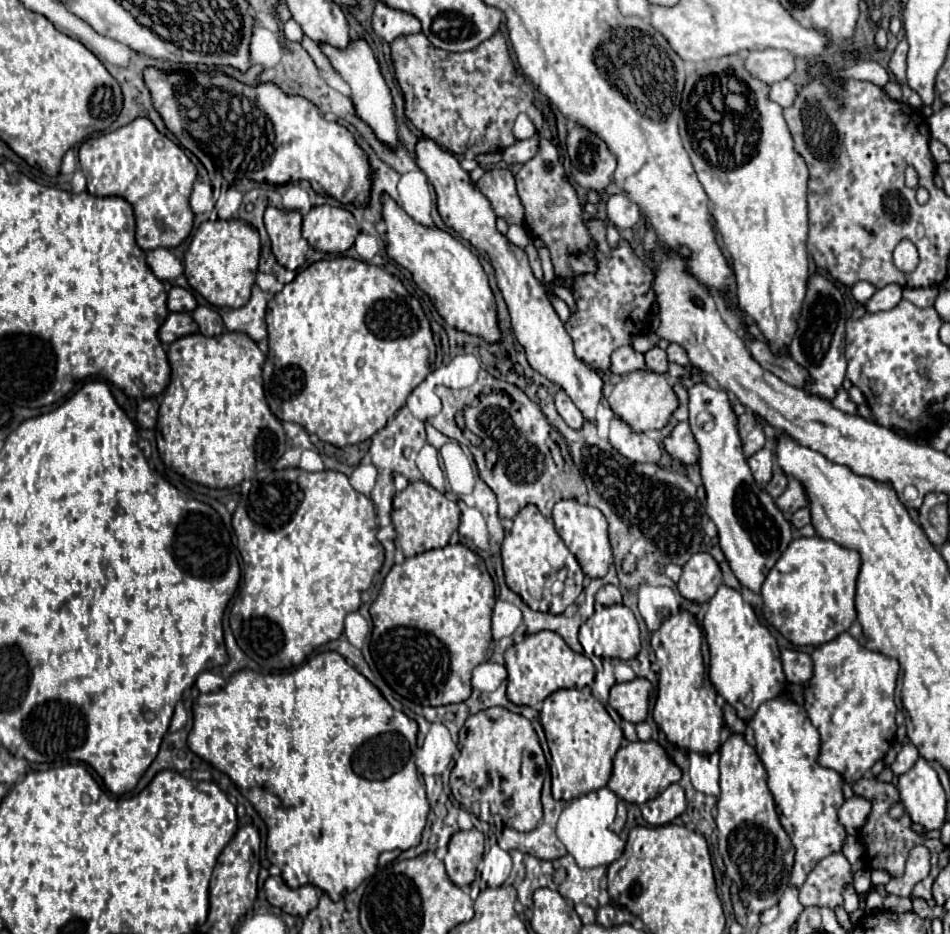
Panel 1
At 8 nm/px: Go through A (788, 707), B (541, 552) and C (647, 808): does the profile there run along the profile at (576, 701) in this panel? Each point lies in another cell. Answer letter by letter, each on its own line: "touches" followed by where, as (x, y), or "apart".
A: apart
B: apart
C: apart

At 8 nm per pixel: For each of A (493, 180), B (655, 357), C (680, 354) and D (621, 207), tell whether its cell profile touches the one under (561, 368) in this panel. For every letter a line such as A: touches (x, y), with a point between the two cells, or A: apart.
A: touches (487, 199)
B: apart
C: apart
D: apart

